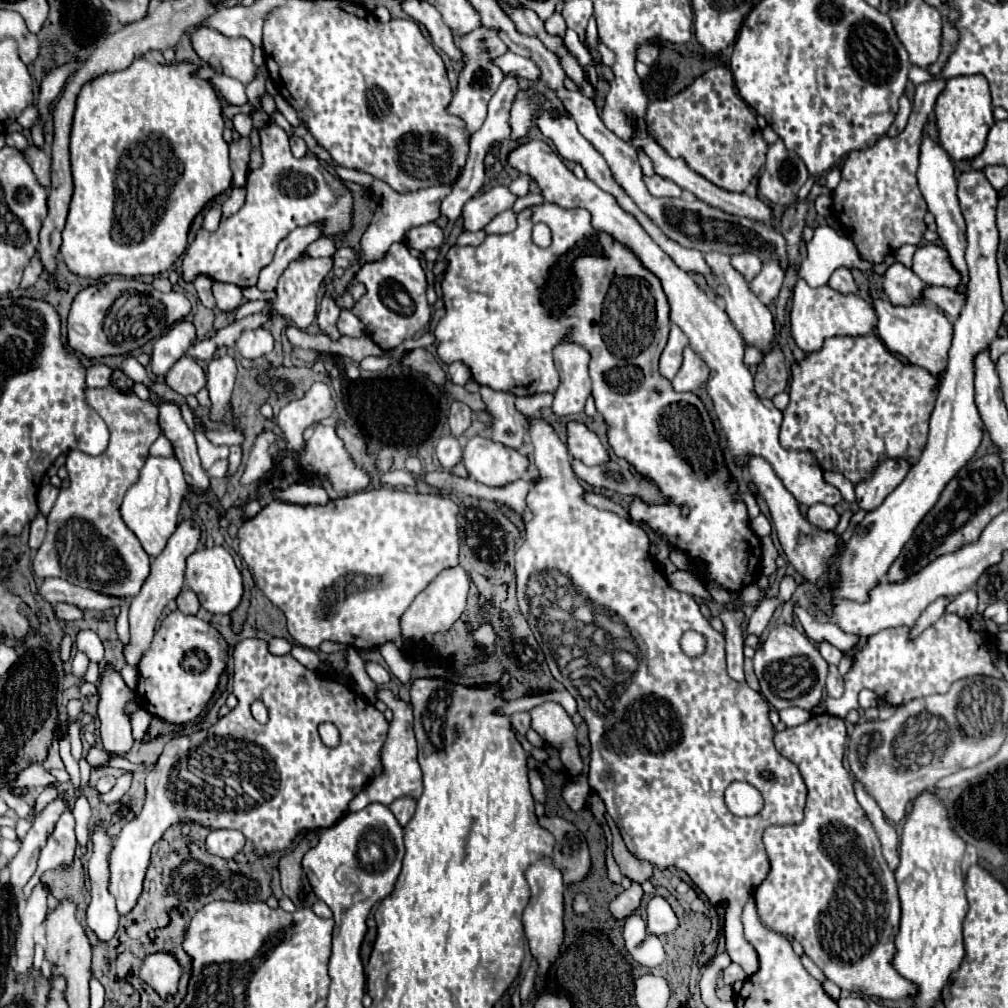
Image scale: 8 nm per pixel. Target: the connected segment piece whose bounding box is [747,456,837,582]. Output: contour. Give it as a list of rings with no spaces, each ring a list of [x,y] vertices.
[[[749,456],[747,458],[747,472],[749,472],[749,478],[751,482],[757,486],[757,494],[767,502],[769,506],[769,512],[771,512],[771,520],[773,520],[773,526],[777,530],[777,538],[781,542],[781,548],[787,556],[787,560],[795,566],[797,572],[803,574],[803,578],[807,580],[819,580],[827,566],[829,566],[829,560],[831,556],[837,554],[837,536],[831,534],[831,532],[823,532],[823,530],[817,530],[815,526],[811,526],[799,512],[799,504],[797,500],[793,498],[793,494],[783,486],[781,478],[775,474],[773,466],[761,458],[761,456]]]

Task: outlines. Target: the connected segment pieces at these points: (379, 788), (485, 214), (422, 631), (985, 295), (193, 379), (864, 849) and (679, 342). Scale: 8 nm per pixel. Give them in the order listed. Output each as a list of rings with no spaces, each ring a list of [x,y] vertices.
[[[381,688],[377,694],[387,708],[391,708],[393,712],[393,720],[391,720],[391,728],[389,728],[389,736],[387,742],[383,746],[383,776],[373,778],[351,802],[349,802],[349,810],[357,812],[363,806],[371,804],[371,802],[381,802],[385,806],[389,806],[393,800],[401,798],[401,796],[411,796],[411,798],[419,798],[419,794],[423,792],[423,784],[421,784],[421,768],[417,762],[417,740],[415,740],[415,732],[413,732],[413,712],[411,706],[407,702],[403,702],[401,698],[397,698],[389,688]]]
[[[495,186],[463,206],[463,228],[467,232],[483,230],[497,214],[509,210],[515,202],[515,196],[505,186]]]
[[[455,566],[455,568],[439,574],[439,578],[435,578],[435,582],[431,582],[413,600],[413,604],[403,612],[403,616],[401,616],[401,638],[403,638],[403,642],[419,642],[419,640],[427,638],[429,634],[433,636],[439,632],[447,632],[453,626],[453,622],[465,610],[467,590],[469,590],[469,580],[467,580],[467,574],[461,566]]]
[[[969,170],[959,176],[957,196],[959,196],[961,212],[967,222],[967,252],[965,252],[965,260],[969,266],[967,302],[961,310],[959,320],[955,322],[947,372],[941,378],[939,396],[929,422],[929,440],[921,460],[911,466],[905,480],[883,500],[883,504],[877,510],[865,514],[865,518],[857,524],[849,542],[841,546],[841,552],[835,560],[837,582],[833,584],[831,594],[813,598],[815,608],[819,608],[825,614],[833,612],[835,598],[845,598],[853,602],[869,600],[869,592],[883,580],[889,566],[899,556],[899,552],[911,538],[917,524],[937,502],[945,484],[971,460],[971,456],[977,452],[983,438],[983,420],[977,412],[975,392],[973,392],[973,376],[975,376],[973,358],[979,350],[987,348],[997,338],[999,324],[1005,314],[1005,306],[1001,302],[997,262],[995,262],[995,252],[999,244],[999,232],[995,226],[997,192],[987,182],[981,170]]]
[[[183,356],[165,374],[165,384],[173,392],[181,396],[189,396],[189,394],[197,394],[205,386],[205,374],[195,360]]]
[[[819,714],[819,716],[811,716],[805,724],[795,726],[795,728],[785,728],[783,732],[775,732],[775,748],[781,756],[785,756],[787,760],[791,760],[793,764],[797,764],[803,782],[807,787],[807,806],[805,806],[805,818],[801,824],[797,826],[769,826],[763,834],[763,844],[771,862],[771,870],[767,874],[767,878],[763,880],[763,884],[755,890],[755,904],[757,904],[757,912],[759,918],[765,926],[769,926],[771,930],[779,932],[779,934],[791,934],[797,942],[803,944],[805,954],[825,972],[825,976],[835,982],[841,990],[849,990],[849,992],[863,992],[867,996],[877,996],[877,998],[887,998],[887,1000],[899,1000],[899,998],[907,998],[919,992],[919,988],[915,986],[915,982],[909,982],[907,978],[903,978],[895,966],[893,966],[893,958],[895,958],[895,936],[899,932],[899,918],[901,918],[901,910],[899,910],[899,894],[897,894],[897,886],[895,886],[895,876],[889,870],[883,854],[881,854],[881,844],[879,838],[869,822],[869,818],[865,816],[863,808],[859,806],[855,792],[853,792],[853,778],[851,774],[843,768],[843,752],[845,752],[845,740],[847,740],[847,730],[845,730],[845,722],[837,716],[831,714]]]
[[[671,324],[671,332],[669,332],[669,342],[661,354],[661,362],[659,362],[659,372],[673,380],[675,374],[679,372],[681,364],[683,364],[683,350],[687,346],[687,336],[679,330],[679,326]]]

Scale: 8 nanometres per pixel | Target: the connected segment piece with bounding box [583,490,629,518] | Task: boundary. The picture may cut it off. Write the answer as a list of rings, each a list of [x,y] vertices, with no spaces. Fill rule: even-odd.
[[[587,490],[583,498],[585,498],[589,504],[593,504],[595,508],[599,508],[599,510],[611,510],[611,512],[623,516],[623,518],[629,518],[629,514],[627,514],[625,508],[621,508],[619,504],[615,504],[611,498],[607,498],[607,496],[603,496],[603,494],[595,494],[593,490]]]

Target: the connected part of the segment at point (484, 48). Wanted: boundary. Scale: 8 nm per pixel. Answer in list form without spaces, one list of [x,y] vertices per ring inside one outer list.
[[[481,26],[479,30],[473,30],[471,34],[465,34],[463,38],[459,38],[455,34],[455,40],[457,40],[457,46],[465,52],[467,60],[465,60],[465,68],[459,76],[459,84],[457,84],[457,90],[453,94],[453,100],[449,104],[449,112],[463,118],[467,122],[469,132],[473,134],[483,124],[483,118],[487,116],[487,104],[503,80],[503,72],[497,66],[493,66],[489,60],[505,54],[507,46],[495,34],[495,30],[487,30],[485,26]]]

